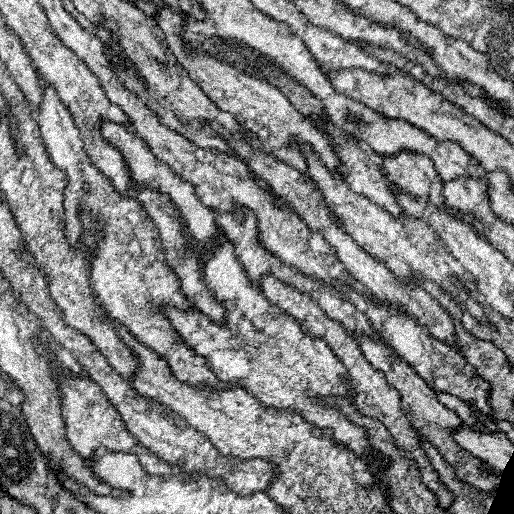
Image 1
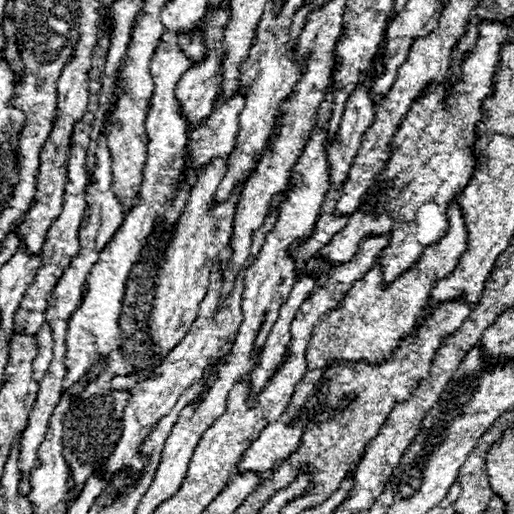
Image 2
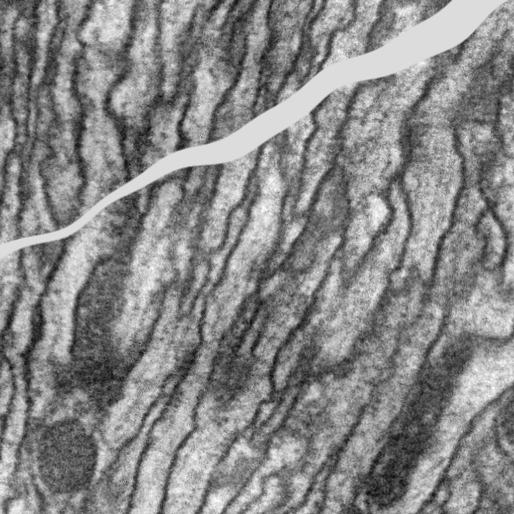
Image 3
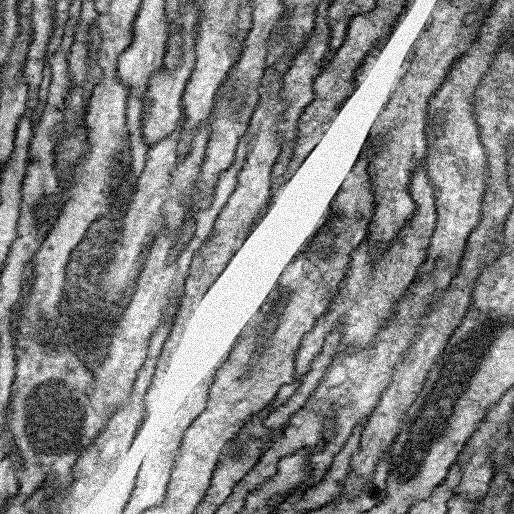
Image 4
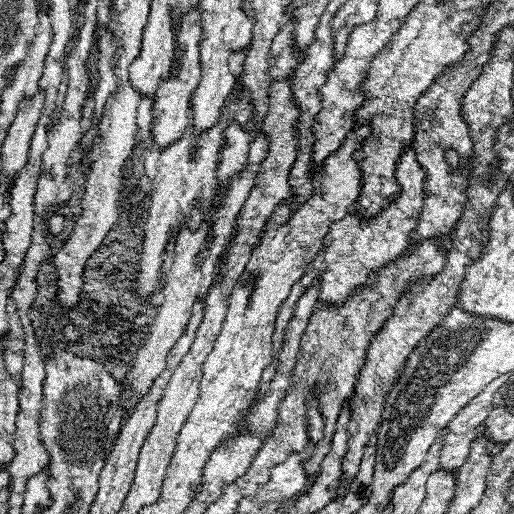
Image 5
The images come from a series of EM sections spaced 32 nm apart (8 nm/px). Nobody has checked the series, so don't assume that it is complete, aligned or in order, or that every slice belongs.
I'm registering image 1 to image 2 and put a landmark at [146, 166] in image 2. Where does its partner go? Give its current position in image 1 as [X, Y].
[364, 107]

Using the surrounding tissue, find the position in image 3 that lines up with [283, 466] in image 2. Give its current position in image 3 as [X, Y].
[251, 479]

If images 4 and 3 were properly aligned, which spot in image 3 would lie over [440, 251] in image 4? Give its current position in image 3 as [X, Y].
[414, 257]

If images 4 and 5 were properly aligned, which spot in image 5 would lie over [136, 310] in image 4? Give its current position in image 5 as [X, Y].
[161, 323]

